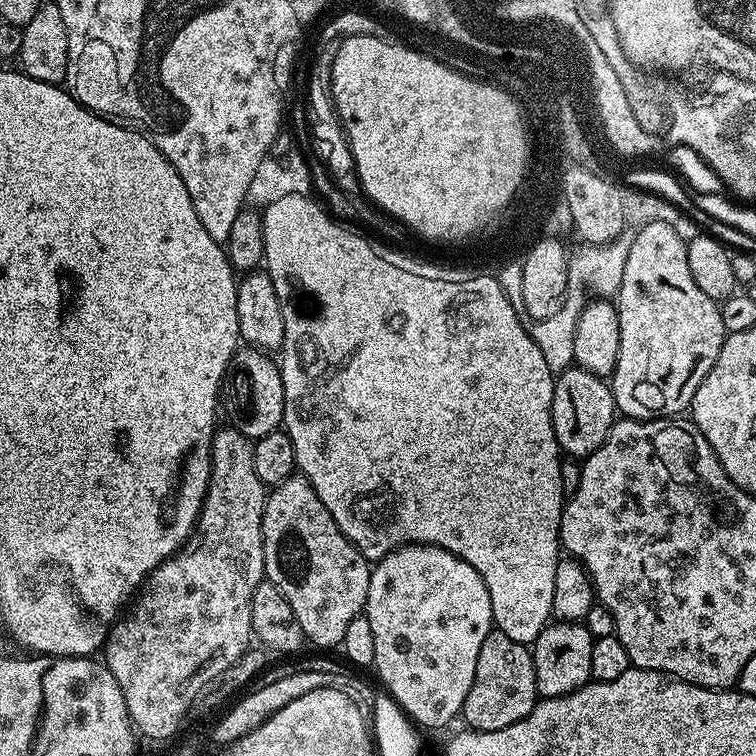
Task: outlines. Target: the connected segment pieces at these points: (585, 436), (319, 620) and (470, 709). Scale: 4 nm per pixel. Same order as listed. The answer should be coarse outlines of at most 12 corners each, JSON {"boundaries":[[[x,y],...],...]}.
{"boundaries":[[[569,366],[552,385],[565,457],[586,458],[617,419],[609,381]],[[294,474],[267,493],[265,577],[305,641],[343,645],[369,560]],[[491,631],[462,713],[473,732],[537,702],[529,645]]]}

